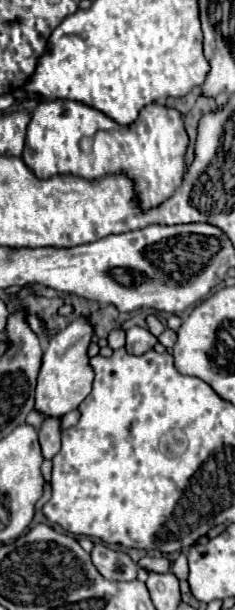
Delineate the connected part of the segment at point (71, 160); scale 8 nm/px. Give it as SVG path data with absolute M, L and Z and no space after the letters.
M58 99L40 101L34 107L22 161L38 179L70 173L94 181L110 173L128 173L142 191L154 191L140 193L140 203L148 209L166 201L180 185L186 145L188 135L182 125L182 115L164 104L145 106L142 115L132 125L124 127L94 107Z

